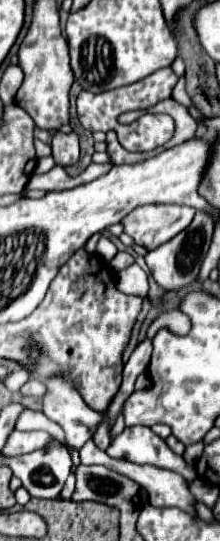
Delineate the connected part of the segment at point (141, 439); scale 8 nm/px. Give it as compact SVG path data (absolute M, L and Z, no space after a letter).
M146 426L124 428L111 445L114 445L114 451L120 451L121 458L134 464L150 464L178 472L187 482L192 482L197 477L195 467L186 464L182 456L174 454L168 444Z

